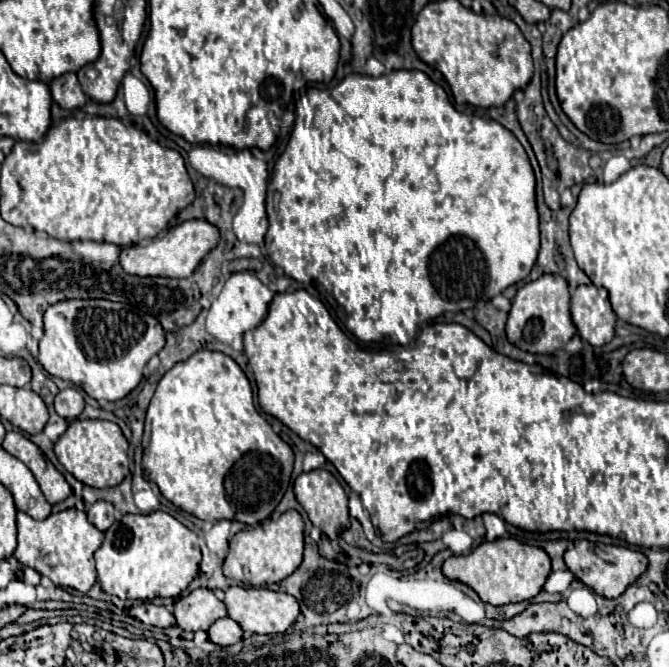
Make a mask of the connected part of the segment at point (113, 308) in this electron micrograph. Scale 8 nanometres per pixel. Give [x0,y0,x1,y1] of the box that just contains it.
[38,300,164,400]

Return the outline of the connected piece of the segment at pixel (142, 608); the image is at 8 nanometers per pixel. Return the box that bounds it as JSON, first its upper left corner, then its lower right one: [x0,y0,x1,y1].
[132,602,176,628]

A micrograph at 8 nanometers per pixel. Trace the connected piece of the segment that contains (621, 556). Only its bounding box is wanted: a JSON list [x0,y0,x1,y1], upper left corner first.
[564,540,648,598]

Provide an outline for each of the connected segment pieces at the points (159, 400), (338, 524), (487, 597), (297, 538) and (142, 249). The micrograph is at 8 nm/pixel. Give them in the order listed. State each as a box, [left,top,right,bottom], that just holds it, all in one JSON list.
[[142,350,294,524],[294,470,350,540],[442,538,550,606],[224,510,304,586],[120,220,220,278]]

